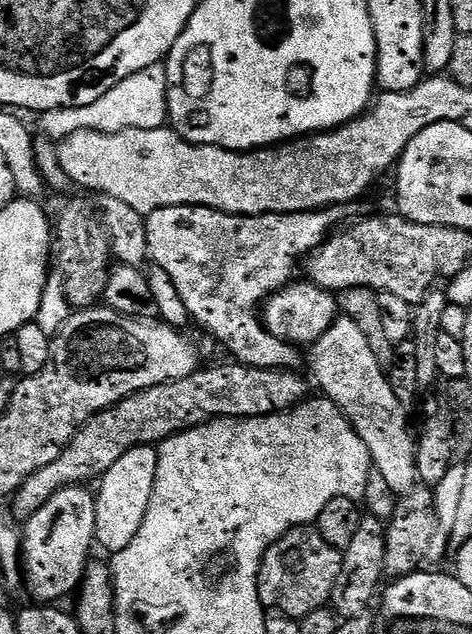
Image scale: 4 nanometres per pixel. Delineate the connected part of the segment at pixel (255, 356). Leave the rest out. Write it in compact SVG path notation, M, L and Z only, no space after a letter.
M197 205L162 207L146 217L148 257L173 279L189 318L193 322L197 321L214 340L221 341L236 356L233 358L239 364L263 369L295 370L299 366L296 364L300 361L301 350L289 341L270 335L264 328L258 310L273 293L283 289L297 276L296 264L299 261L301 264L302 259L307 258L313 249L328 240L337 228L335 225L343 219L344 212L345 206L334 205L308 209L305 213L263 213L253 217L239 217Z

